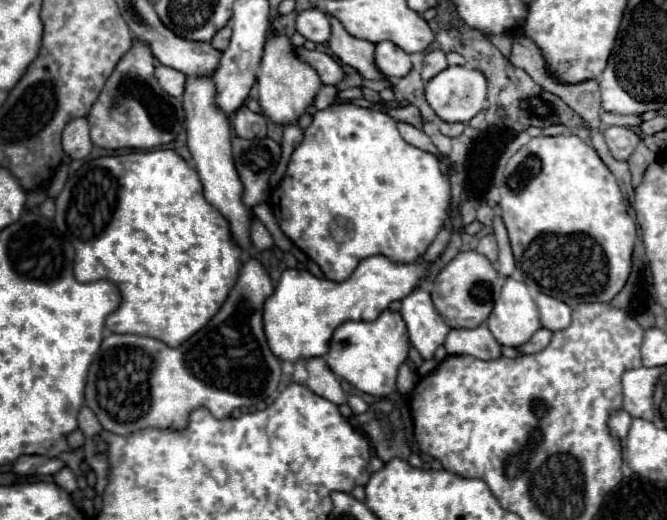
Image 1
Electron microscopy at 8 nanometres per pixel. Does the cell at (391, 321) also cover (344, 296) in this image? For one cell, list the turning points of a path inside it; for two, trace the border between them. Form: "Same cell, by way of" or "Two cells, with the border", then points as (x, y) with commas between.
Two cells, with the border (323, 357), (329, 352), (330, 340), (340, 324), (344, 324), (347, 321), (374, 321), (377, 315), (388, 309)

